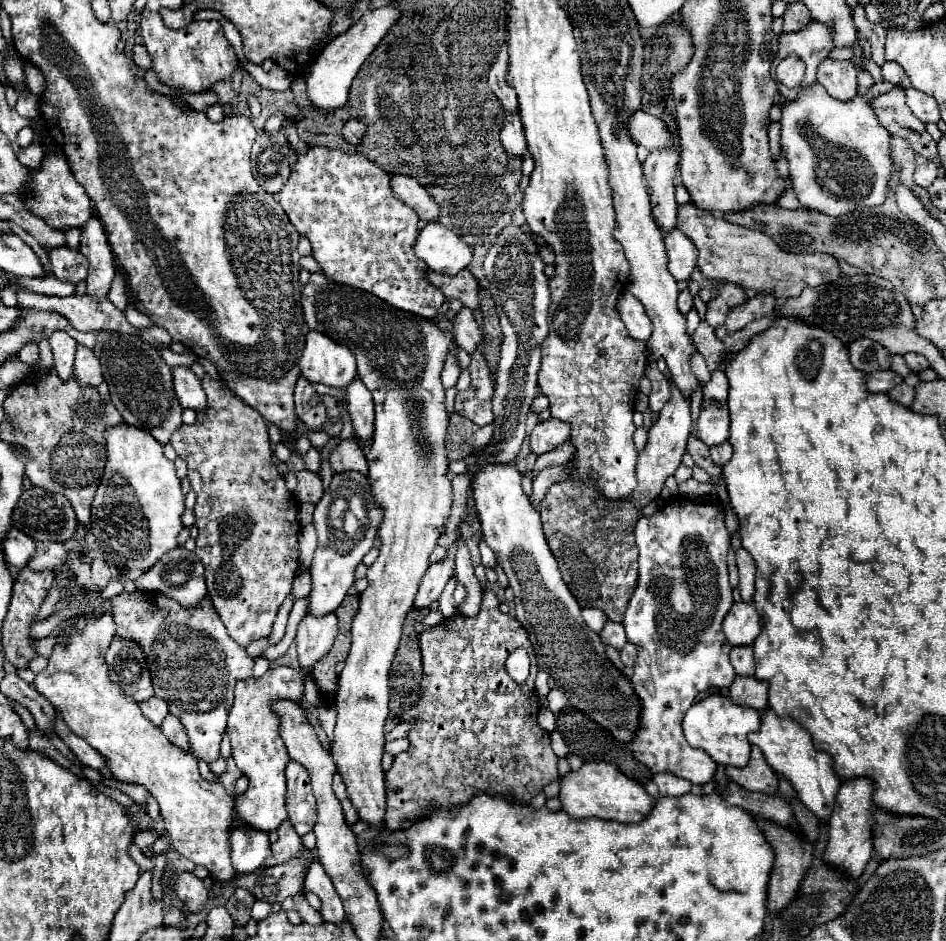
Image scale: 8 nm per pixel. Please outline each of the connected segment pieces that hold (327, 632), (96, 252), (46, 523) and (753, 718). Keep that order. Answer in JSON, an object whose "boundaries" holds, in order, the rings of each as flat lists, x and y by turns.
{"boundaries":[[[306,614,298,626,296,646,298,646,298,662,300,668,310,672,312,666,330,652,332,642,336,638,338,620,334,614,326,614,322,618]],[[92,216,90,222,86,222,86,226,80,226,80,230,82,238,78,250,90,262,86,294,92,298,106,298,116,272,114,272,114,254,108,244,104,226,96,216]],[[34,486,30,490,24,490,22,496,18,498,18,506,14,510,12,526,22,530,24,534,28,534,36,542,40,542,40,540,68,542,76,534,78,520,76,520,74,508,70,506,68,498,64,498,62,494,54,494,54,492,48,492,44,488,36,488]],[[712,694,694,706,684,716,684,736,690,746,704,750,716,764,722,766,746,766,750,758,750,742,748,734,760,728,760,712,748,706,738,706,730,698]]]}

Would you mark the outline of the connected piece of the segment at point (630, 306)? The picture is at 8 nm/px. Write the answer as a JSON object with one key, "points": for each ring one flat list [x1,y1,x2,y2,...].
{"points":[[624,290,618,298,618,314,620,314,630,338,642,340,642,342,646,342,650,338,652,322,646,316,644,306,640,306,640,302,628,290]]}

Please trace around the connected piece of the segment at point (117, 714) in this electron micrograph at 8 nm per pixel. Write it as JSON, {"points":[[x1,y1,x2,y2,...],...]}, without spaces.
{"points":[[80,592,74,598,64,598,60,610,66,606,80,608,82,604,94,604,94,610,104,608,106,614,94,618,90,612,84,632,66,628,72,632,70,644,56,644,48,668,34,680,34,688,60,710,64,722,76,736,84,738,102,754,118,782,140,784,156,798,172,848,194,864,204,866,214,880,232,882,238,876,230,862,234,798,226,794,220,782,204,780,198,772,198,758,194,758,190,750,186,752,180,746,174,746,158,726,142,716,138,704,126,696,120,686,110,682,104,660,116,628,112,614,108,612,110,602,100,602,98,592]]}

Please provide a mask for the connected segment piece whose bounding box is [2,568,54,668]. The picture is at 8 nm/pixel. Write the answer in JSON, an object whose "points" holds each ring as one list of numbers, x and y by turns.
{"points":[[20,570,16,582,14,582,14,594,12,594,12,602,2,626,2,646,4,646,4,654,6,660,12,662,16,668,28,668,28,662,34,660,38,654,34,650,34,638,30,636,30,624,34,622,42,602,48,596,48,590,52,588,54,582,54,572,44,570,44,572,34,572,34,570]]}

